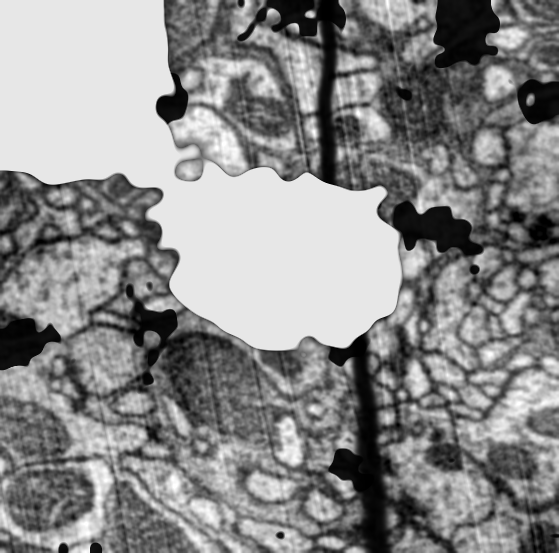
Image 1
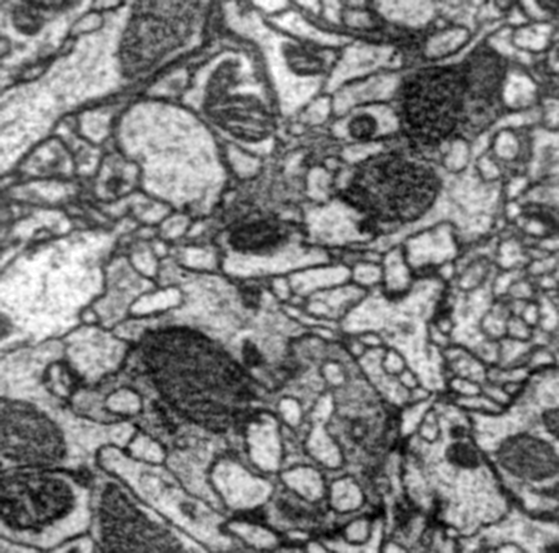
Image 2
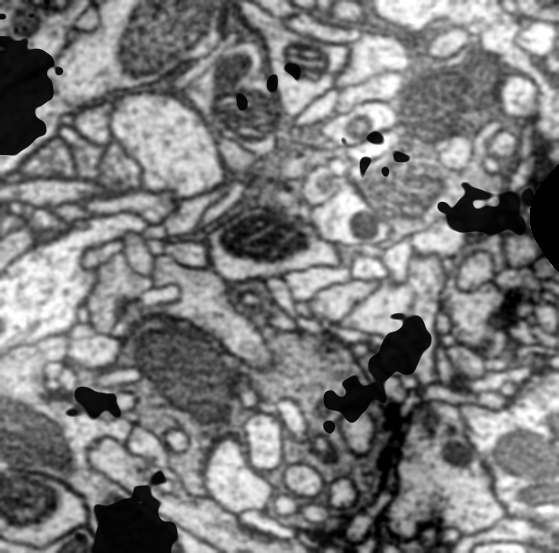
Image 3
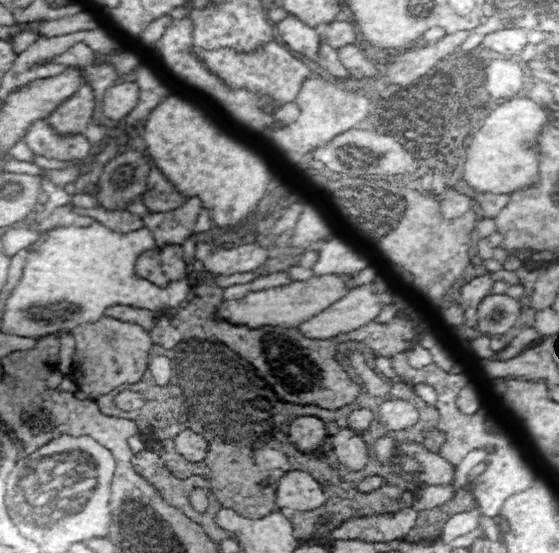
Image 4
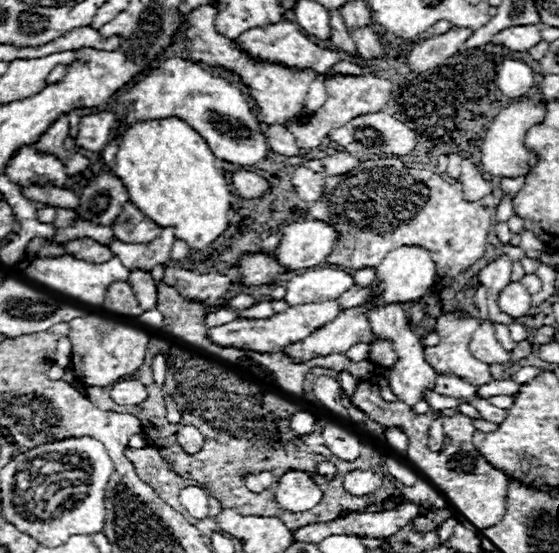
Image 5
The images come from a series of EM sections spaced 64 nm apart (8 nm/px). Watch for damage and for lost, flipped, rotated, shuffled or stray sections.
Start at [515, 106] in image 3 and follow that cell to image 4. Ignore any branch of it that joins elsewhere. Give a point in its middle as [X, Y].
[505, 80]

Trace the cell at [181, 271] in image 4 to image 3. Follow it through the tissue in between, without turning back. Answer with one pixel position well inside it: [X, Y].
[134, 247]

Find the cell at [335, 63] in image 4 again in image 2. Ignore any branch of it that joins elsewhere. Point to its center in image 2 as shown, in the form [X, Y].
[332, 6]

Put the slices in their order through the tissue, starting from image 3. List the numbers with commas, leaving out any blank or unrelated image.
3, 2, 1, 5, 4

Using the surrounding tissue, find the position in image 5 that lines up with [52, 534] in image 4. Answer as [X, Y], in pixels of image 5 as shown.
[52, 530]

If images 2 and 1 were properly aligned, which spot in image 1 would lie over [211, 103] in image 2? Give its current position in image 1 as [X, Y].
[235, 101]

